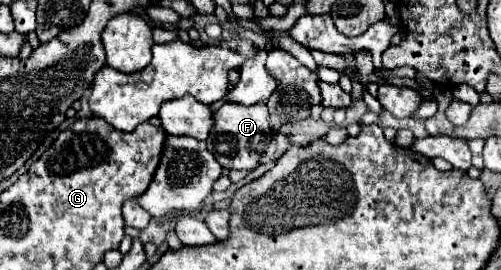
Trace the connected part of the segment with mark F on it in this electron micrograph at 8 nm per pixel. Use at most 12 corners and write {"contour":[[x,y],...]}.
{"contour":[[222,104],[208,150],[252,170],[274,130],[268,106]]}

